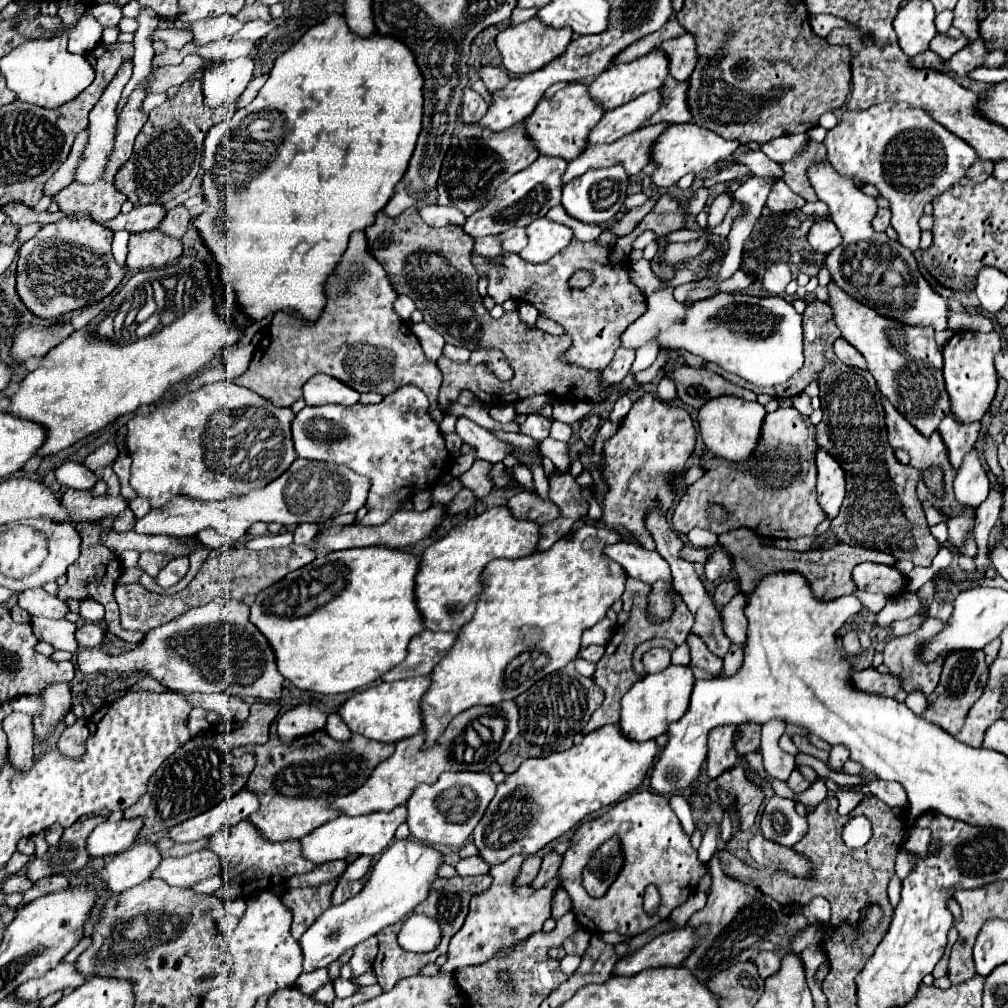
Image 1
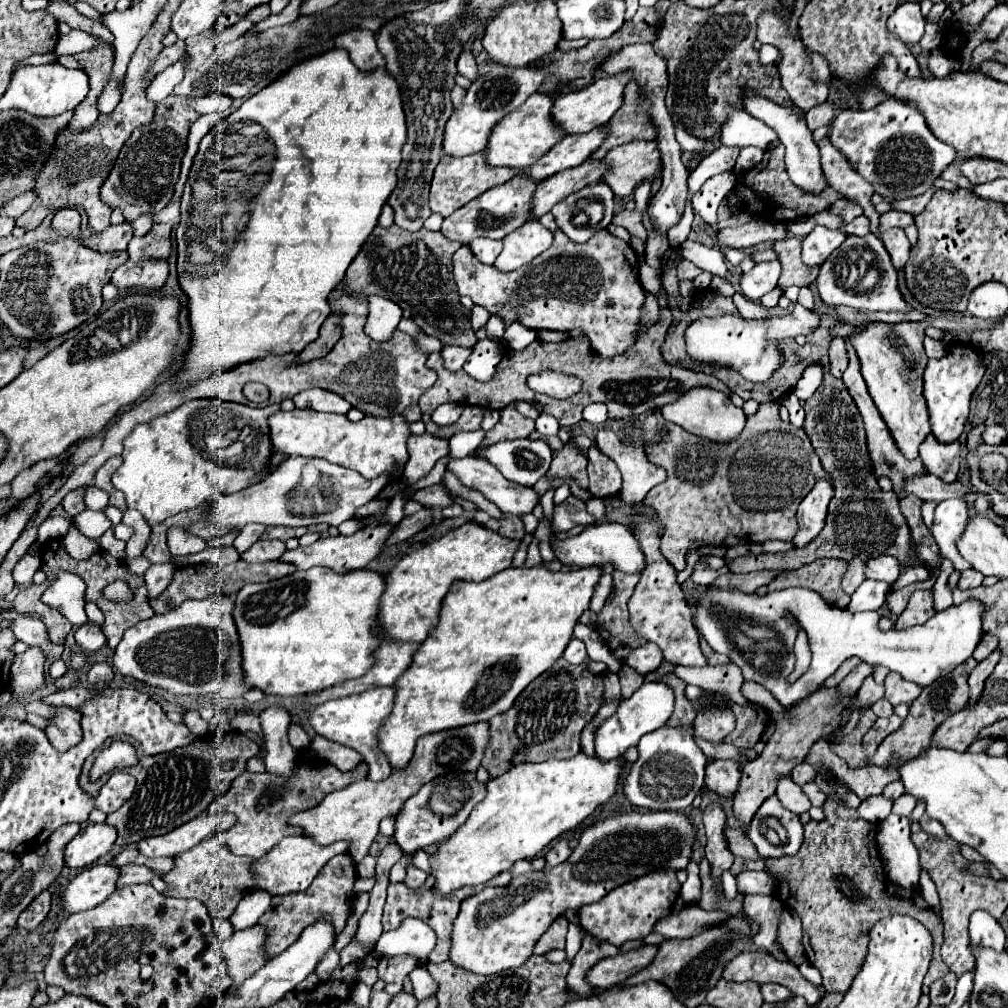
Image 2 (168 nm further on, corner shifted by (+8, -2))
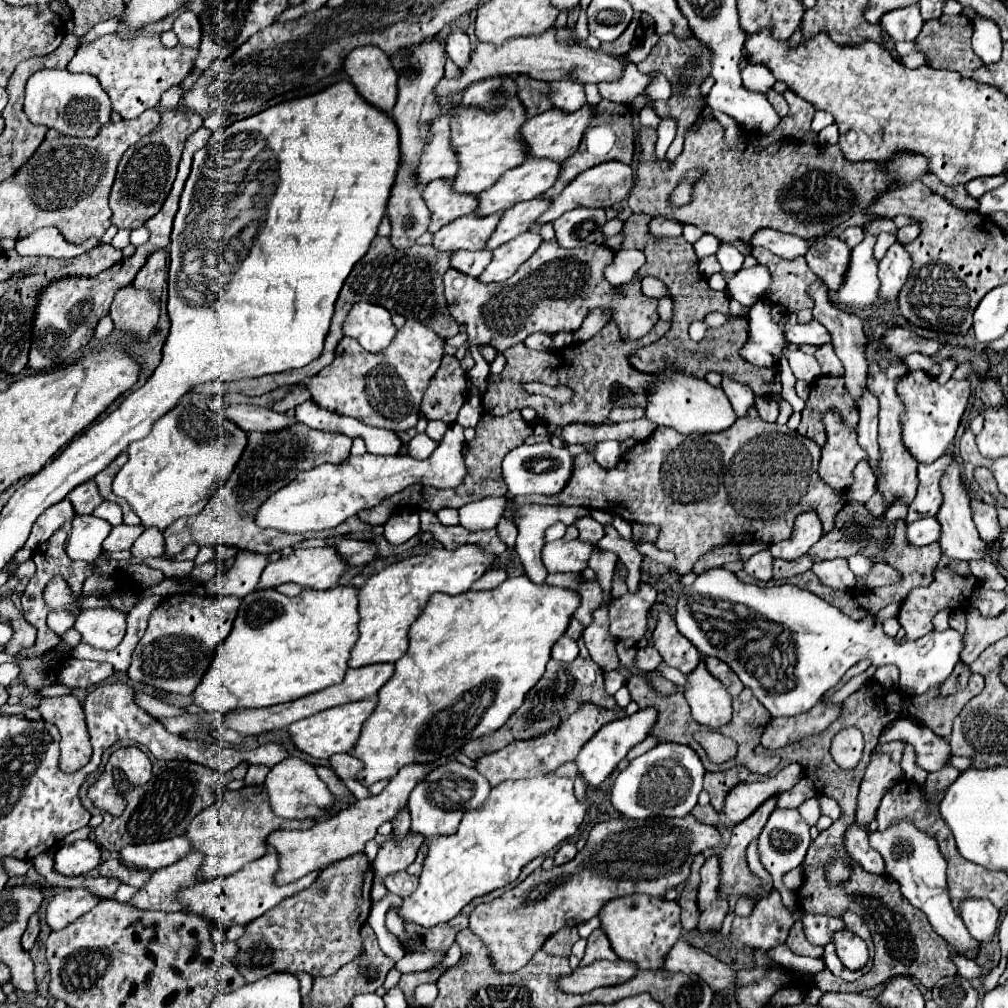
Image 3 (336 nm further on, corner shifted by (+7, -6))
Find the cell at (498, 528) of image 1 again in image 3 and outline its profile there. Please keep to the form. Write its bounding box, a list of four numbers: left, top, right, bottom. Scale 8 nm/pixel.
[350,545,498,667]

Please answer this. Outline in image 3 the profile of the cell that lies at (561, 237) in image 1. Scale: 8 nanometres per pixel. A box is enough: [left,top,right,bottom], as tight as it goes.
[478,231,542,283]

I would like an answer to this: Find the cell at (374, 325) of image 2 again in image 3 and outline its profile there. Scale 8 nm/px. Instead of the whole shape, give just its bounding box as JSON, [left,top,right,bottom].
[344,303,396,353]

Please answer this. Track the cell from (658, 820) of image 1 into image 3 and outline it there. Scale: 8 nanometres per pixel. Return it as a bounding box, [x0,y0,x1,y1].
[600,895,682,969]

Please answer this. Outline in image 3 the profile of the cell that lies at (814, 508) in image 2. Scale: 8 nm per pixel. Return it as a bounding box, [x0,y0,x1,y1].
[770,511,824,561]

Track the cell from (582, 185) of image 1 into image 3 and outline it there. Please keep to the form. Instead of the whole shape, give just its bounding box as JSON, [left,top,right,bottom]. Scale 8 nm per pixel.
[554,207,606,249]

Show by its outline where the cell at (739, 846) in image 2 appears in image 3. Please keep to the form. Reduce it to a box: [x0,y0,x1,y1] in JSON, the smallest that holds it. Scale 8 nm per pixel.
[468,815,722,973]

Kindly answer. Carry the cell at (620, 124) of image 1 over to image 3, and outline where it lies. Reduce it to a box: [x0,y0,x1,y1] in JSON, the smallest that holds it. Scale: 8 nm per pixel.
[476,157,562,215]

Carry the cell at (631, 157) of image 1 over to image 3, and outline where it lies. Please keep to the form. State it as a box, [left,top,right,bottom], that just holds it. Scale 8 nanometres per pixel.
[486,195,552,249]

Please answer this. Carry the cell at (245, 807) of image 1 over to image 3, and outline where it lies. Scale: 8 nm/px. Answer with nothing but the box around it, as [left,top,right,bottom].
[120,835,190,871]

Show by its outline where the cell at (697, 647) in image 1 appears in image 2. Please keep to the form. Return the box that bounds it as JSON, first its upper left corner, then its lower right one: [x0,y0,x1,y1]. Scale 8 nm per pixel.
[629,517,707,665]

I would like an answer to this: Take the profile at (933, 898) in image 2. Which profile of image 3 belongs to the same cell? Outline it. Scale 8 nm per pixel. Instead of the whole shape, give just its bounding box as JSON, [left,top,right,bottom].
[950,953,982,979]

